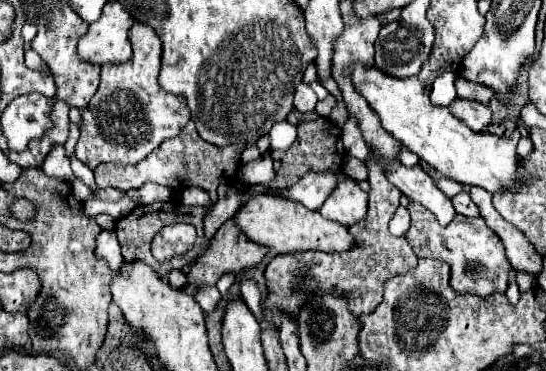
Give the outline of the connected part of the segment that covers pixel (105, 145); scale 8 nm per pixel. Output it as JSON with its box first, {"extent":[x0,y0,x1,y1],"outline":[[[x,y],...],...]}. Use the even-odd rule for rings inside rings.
{"extent":[75,22,191,170],"outline":[[[135,22],[129,30],[133,56],[125,64],[105,64],[101,68],[101,84],[89,106],[81,112],[83,130],[75,148],[75,156],[95,170],[101,162],[137,164],[161,142],[175,138],[191,120],[185,98],[161,90],[157,84],[161,64],[161,40],[147,24]]]}

